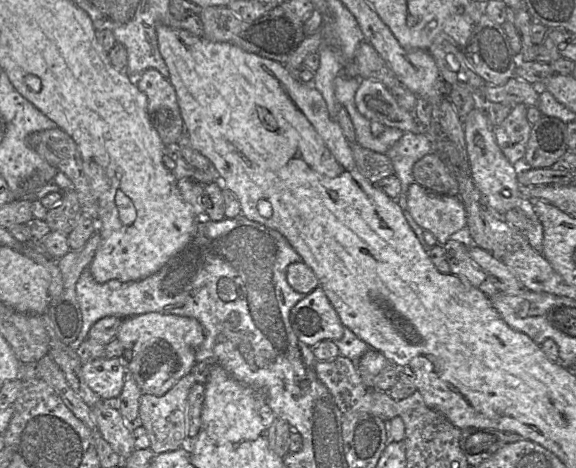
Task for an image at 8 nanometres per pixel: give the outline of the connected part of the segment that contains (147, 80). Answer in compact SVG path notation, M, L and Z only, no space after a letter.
M154 68L146 69L135 82L147 97L147 113L162 142L176 145L184 131L175 90L168 79Z

